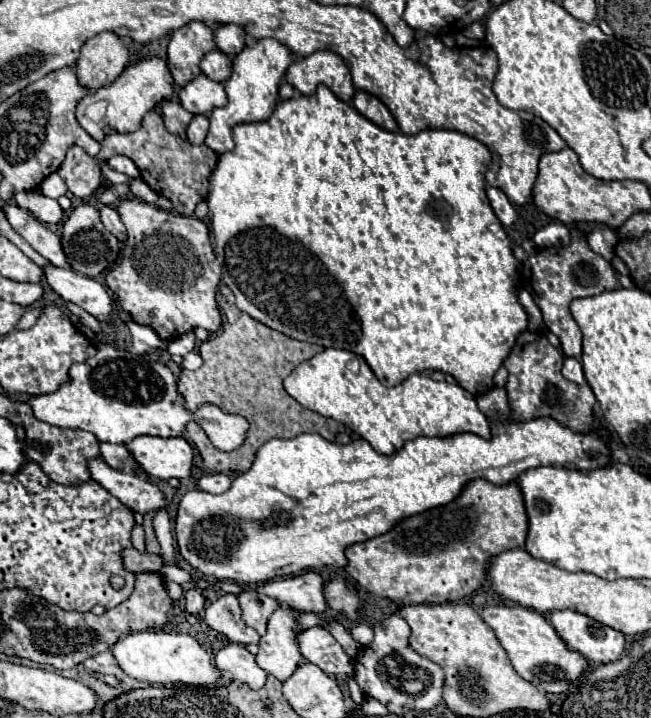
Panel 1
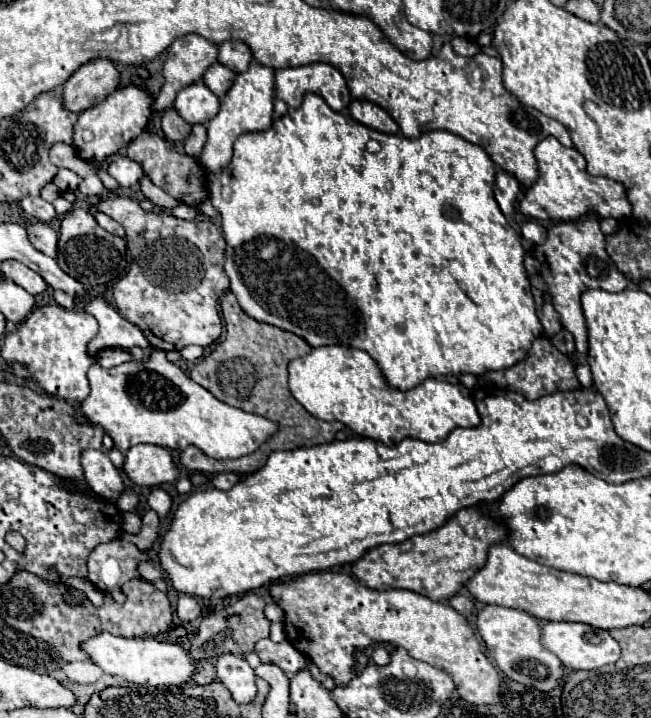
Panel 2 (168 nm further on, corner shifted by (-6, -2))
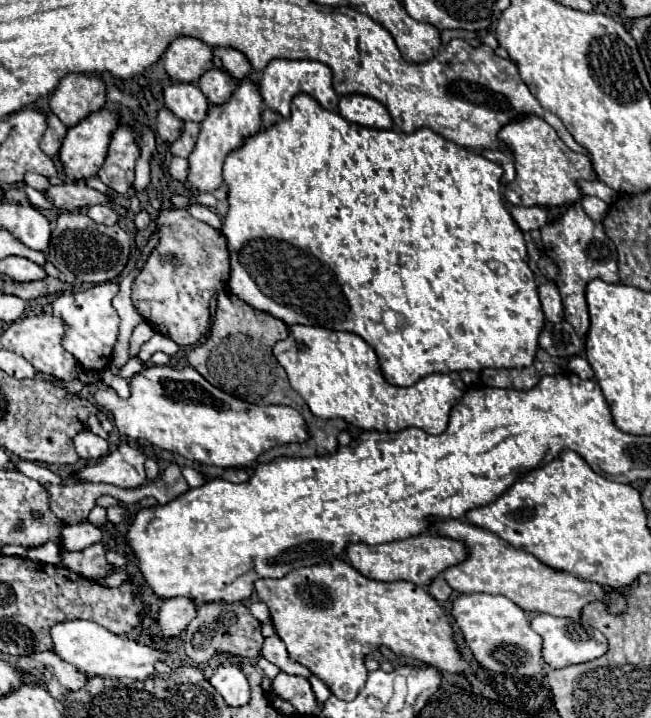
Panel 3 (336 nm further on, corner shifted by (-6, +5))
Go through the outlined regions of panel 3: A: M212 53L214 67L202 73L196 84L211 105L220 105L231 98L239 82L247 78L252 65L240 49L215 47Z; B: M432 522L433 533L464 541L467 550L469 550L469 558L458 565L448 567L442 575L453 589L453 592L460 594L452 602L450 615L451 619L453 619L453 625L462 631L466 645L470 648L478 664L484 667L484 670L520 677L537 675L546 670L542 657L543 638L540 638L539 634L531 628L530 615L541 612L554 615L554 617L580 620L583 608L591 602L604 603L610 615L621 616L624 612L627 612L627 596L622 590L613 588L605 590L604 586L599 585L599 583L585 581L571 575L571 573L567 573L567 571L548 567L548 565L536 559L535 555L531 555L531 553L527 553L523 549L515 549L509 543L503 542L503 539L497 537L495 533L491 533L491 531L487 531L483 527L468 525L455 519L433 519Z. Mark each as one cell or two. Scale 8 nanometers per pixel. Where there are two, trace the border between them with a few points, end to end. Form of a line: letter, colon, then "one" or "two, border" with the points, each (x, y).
A: two, border (214, 67), (222, 68), (238, 82)
B: two, border (460, 594), (470, 592), (502, 594), (518, 604), (529, 615)

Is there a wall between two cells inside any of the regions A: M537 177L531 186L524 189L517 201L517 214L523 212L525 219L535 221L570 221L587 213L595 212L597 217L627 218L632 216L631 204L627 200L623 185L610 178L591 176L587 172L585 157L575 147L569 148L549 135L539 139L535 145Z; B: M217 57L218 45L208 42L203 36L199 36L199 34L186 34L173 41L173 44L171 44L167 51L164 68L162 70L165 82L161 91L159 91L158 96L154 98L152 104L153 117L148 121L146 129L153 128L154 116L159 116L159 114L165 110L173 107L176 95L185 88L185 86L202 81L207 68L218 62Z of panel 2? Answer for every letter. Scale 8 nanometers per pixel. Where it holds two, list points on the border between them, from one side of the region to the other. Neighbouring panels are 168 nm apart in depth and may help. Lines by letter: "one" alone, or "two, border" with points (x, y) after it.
A: one
B: one

